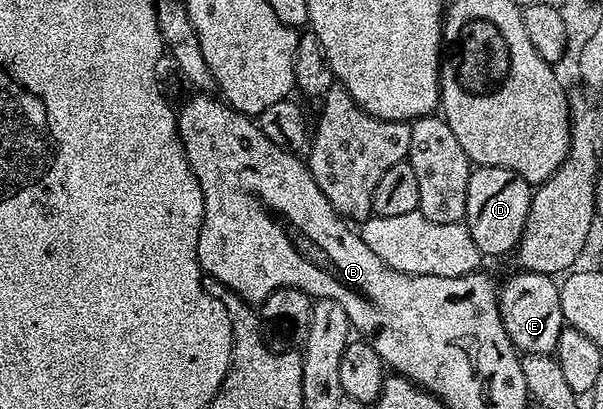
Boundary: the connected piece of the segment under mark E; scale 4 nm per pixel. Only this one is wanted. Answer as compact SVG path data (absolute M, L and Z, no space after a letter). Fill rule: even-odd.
M521 270L508 284L498 291L502 325L516 347L524 355L552 355L558 345L562 329L566 326L562 317L562 301L557 280L551 275L539 275Z

